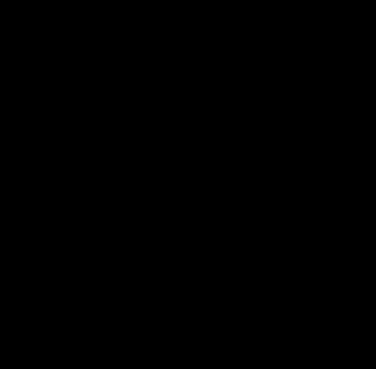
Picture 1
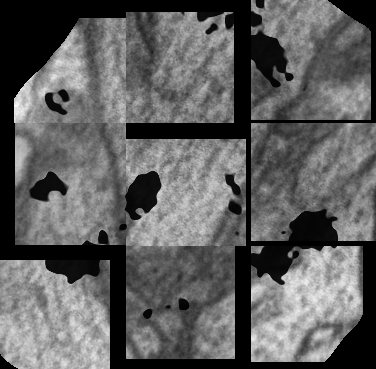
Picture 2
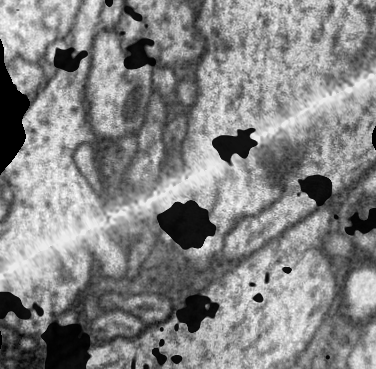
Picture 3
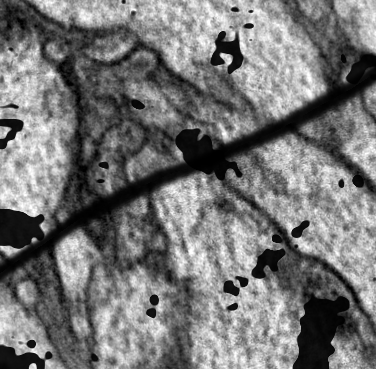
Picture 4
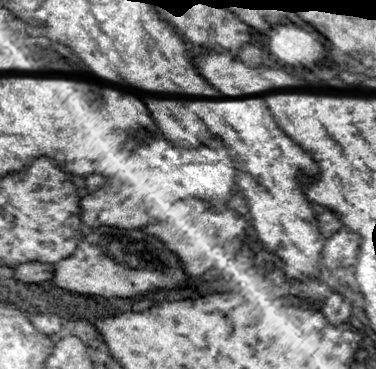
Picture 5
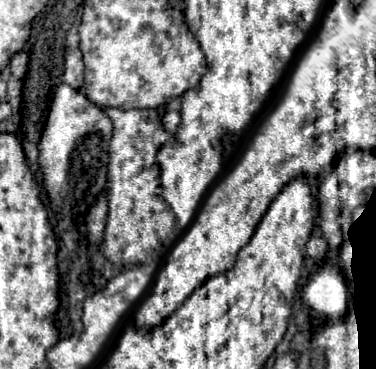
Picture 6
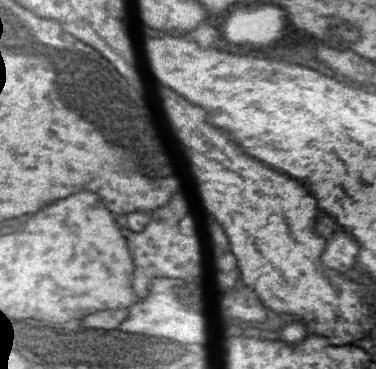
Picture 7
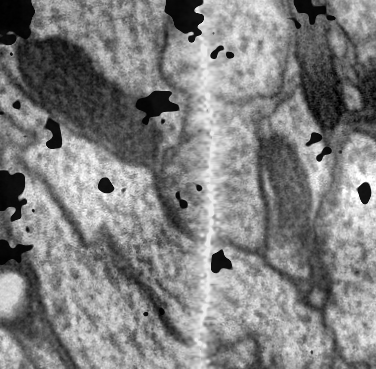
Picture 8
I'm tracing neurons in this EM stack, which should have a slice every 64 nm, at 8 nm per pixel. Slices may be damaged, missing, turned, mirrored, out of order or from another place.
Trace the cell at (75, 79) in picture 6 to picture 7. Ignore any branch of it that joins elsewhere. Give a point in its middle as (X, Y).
(106, 321)

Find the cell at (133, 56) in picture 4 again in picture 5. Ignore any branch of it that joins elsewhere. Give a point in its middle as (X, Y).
(328, 223)

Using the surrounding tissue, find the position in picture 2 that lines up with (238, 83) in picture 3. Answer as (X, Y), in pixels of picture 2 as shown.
(218, 116)

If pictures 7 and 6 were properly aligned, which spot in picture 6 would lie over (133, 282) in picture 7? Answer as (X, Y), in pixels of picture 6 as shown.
(109, 111)

